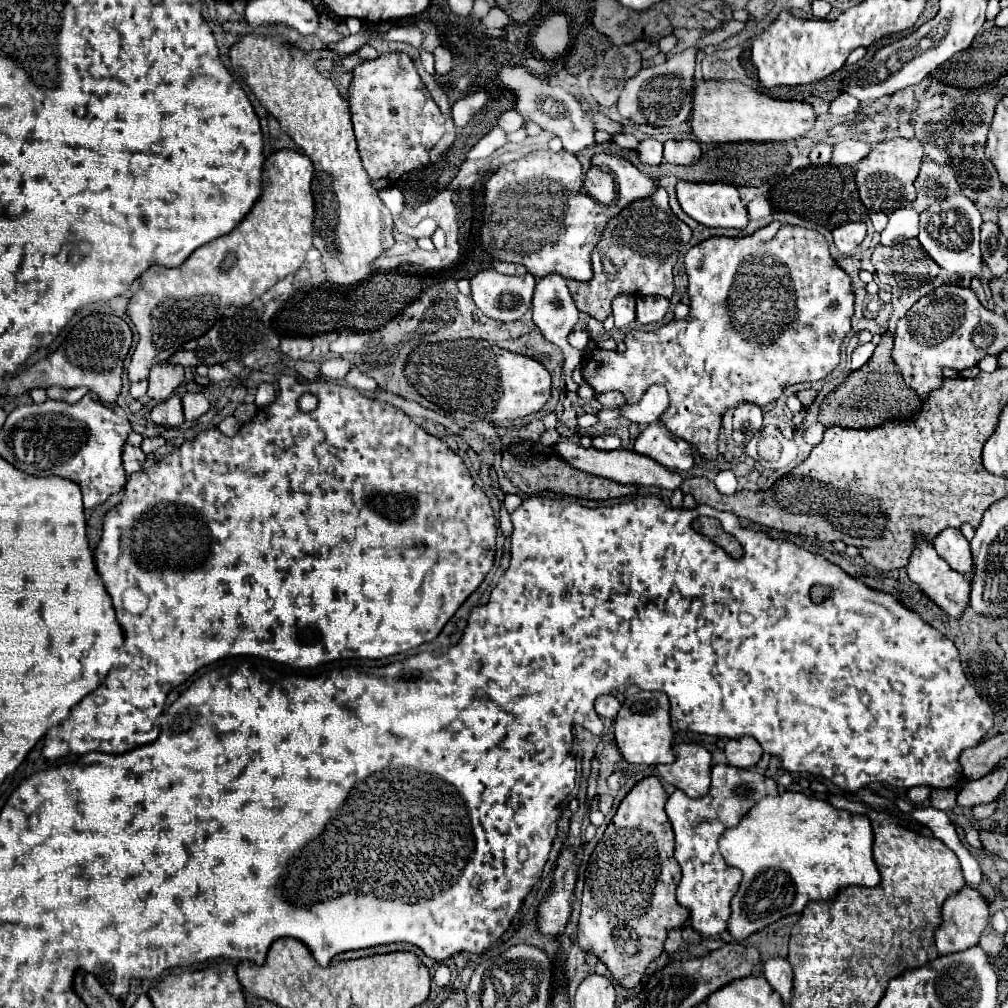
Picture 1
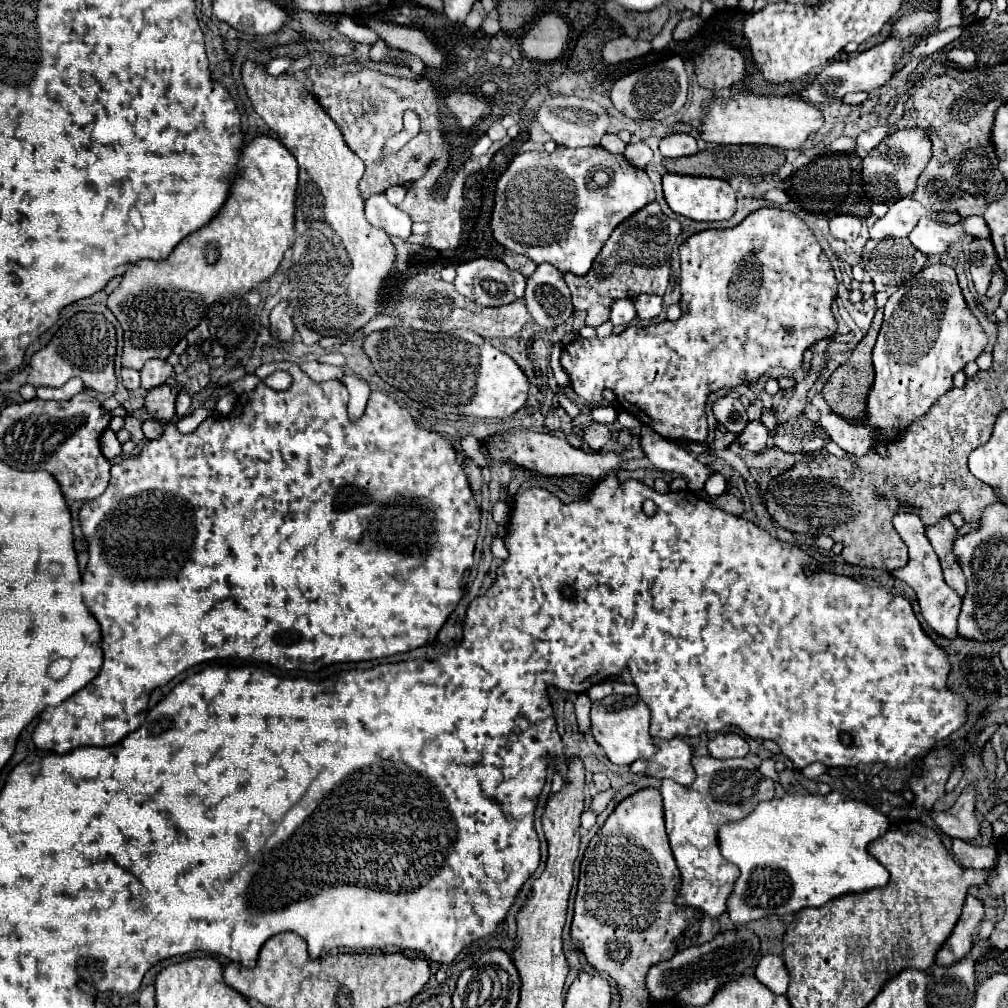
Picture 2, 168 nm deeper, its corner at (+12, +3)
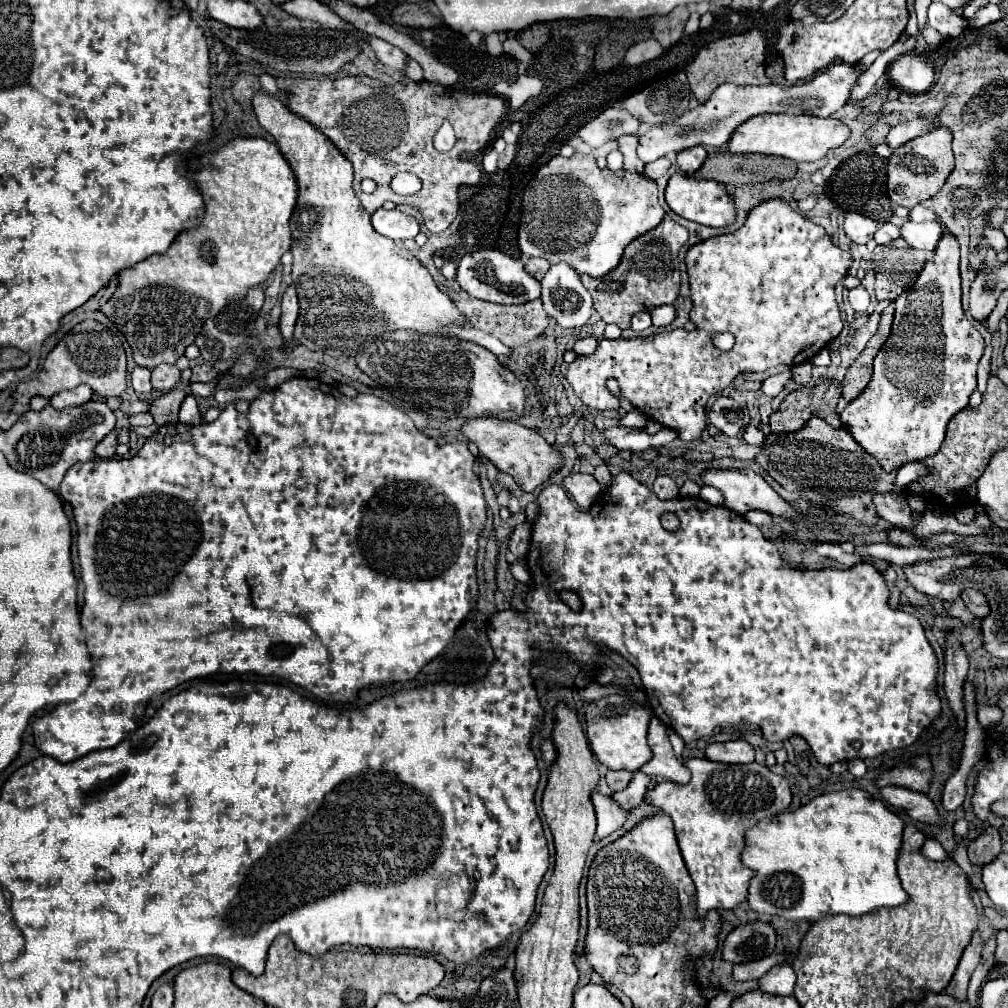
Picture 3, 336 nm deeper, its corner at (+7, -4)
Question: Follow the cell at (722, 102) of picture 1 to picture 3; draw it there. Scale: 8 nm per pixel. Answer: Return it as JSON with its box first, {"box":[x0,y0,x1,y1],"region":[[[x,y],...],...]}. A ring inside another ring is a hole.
{"box":[729,114,851,162],"region":[[[761,114],[753,120],[747,120],[737,128],[733,140],[729,140],[729,150],[735,154],[773,154],[783,156],[795,162],[815,162],[825,158],[827,152],[839,148],[847,142],[851,130],[835,118],[819,118],[819,116],[789,116],[789,114]]]}

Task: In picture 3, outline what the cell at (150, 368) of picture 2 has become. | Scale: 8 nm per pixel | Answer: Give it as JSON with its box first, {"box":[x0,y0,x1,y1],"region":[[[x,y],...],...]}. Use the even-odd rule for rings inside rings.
{"box":[151,364,181,390],"region":[[[161,364],[157,368],[153,368],[153,376],[151,376],[151,384],[155,390],[173,390],[175,384],[179,382],[181,372],[177,366],[171,364]]]}

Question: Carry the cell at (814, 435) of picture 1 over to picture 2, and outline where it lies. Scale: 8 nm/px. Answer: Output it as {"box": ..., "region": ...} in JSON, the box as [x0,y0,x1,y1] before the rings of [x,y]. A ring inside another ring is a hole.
{"box":[818,263,988,455],"region":[[[936,263],[922,269],[914,279],[898,287],[886,301],[884,323],[872,351],[876,379],[868,395],[866,421],[844,421],[830,413],[818,419],[824,433],[846,453],[864,455],[872,447],[872,427],[894,441],[932,403],[952,387],[952,375],[974,361],[986,347],[988,337],[964,301],[952,267]]]}

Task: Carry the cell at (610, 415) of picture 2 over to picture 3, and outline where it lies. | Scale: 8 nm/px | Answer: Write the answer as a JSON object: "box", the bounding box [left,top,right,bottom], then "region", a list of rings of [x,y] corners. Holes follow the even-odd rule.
{"box":[621,410,649,428],"region":[[[633,410],[633,412],[629,412],[625,418],[621,418],[621,424],[623,424],[623,426],[639,426],[639,428],[645,428],[647,422],[649,422],[647,416],[641,414],[639,410]]]}

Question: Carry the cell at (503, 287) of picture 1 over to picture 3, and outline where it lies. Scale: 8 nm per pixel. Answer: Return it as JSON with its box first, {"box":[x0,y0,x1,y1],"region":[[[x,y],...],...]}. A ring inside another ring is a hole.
{"box":[455,250,541,304],"region":[[[479,250],[465,254],[459,262],[455,280],[467,294],[495,304],[525,304],[541,296],[541,284],[525,270],[525,264],[501,250]]]}

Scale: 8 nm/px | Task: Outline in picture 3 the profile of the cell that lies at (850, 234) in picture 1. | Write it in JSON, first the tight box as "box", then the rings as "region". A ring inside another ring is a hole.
{"box":[843,212,877,244],"region":[[[849,212],[845,216],[843,226],[845,226],[847,236],[855,244],[867,244],[873,238],[875,230],[877,230],[877,222],[871,220],[869,216],[865,216],[865,214],[859,214],[859,212]]]}

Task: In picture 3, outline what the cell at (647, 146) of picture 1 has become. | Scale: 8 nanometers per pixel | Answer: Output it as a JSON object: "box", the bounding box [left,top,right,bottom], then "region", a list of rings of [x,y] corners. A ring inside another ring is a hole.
{"box":[643,158,671,180],"region":[[[659,158],[659,160],[655,160],[655,162],[651,162],[651,164],[645,166],[643,176],[651,178],[651,180],[657,180],[657,178],[661,178],[669,170],[669,166],[671,166],[671,162],[667,158]]]}

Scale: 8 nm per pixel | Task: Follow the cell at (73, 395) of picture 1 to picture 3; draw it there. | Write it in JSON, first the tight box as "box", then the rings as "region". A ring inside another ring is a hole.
{"box":[51,384,93,410],"region":[[[81,384],[73,390],[65,390],[65,392],[59,392],[57,396],[51,398],[51,406],[57,408],[57,410],[63,410],[67,406],[79,406],[79,404],[85,404],[87,400],[91,400],[93,396],[93,390],[91,386],[87,384]]]}

